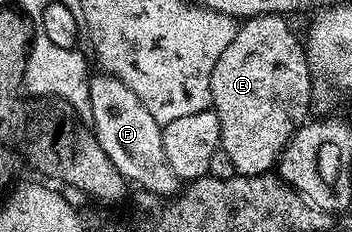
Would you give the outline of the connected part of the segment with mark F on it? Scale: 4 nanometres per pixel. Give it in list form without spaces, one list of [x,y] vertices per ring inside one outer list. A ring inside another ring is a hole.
[[[107,75],[93,76],[88,82],[87,108],[92,108],[90,128],[95,133],[100,146],[114,167],[137,190],[154,193],[159,197],[175,197],[182,188],[178,175],[174,175],[174,167],[170,167],[170,159],[166,159],[166,147],[162,147],[162,126],[146,111],[146,103],[126,87],[116,77]]]

